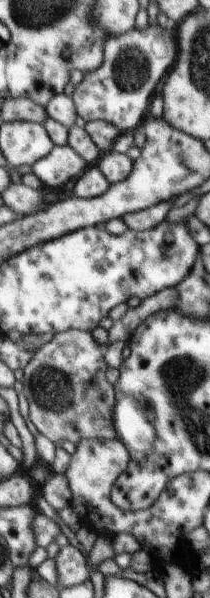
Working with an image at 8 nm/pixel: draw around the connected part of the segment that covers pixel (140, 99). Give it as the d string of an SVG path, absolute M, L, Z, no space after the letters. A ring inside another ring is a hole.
M149 24L142 29L131 28L127 33L109 35L104 41L104 61L99 69L84 74L82 81L74 88L72 95L76 112L86 122L105 120L113 124L122 134L135 132L145 121L150 109L150 103L165 78L171 71L178 56L177 33L173 27L165 29L159 24Z

